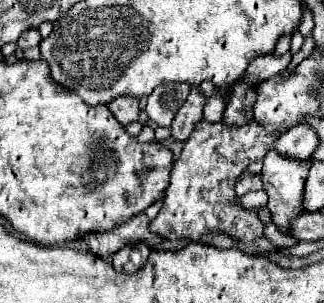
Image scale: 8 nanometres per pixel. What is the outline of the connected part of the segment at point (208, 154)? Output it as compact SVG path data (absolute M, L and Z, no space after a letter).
M198 122L190 140L184 144L180 158L174 162L170 186L164 194L164 206L150 222L150 232L166 240L200 242L212 232L220 232L250 246L262 236L264 224L256 210L248 210L238 202L234 186L254 160L262 160L278 136L262 132L258 124L226 126L224 122Z

